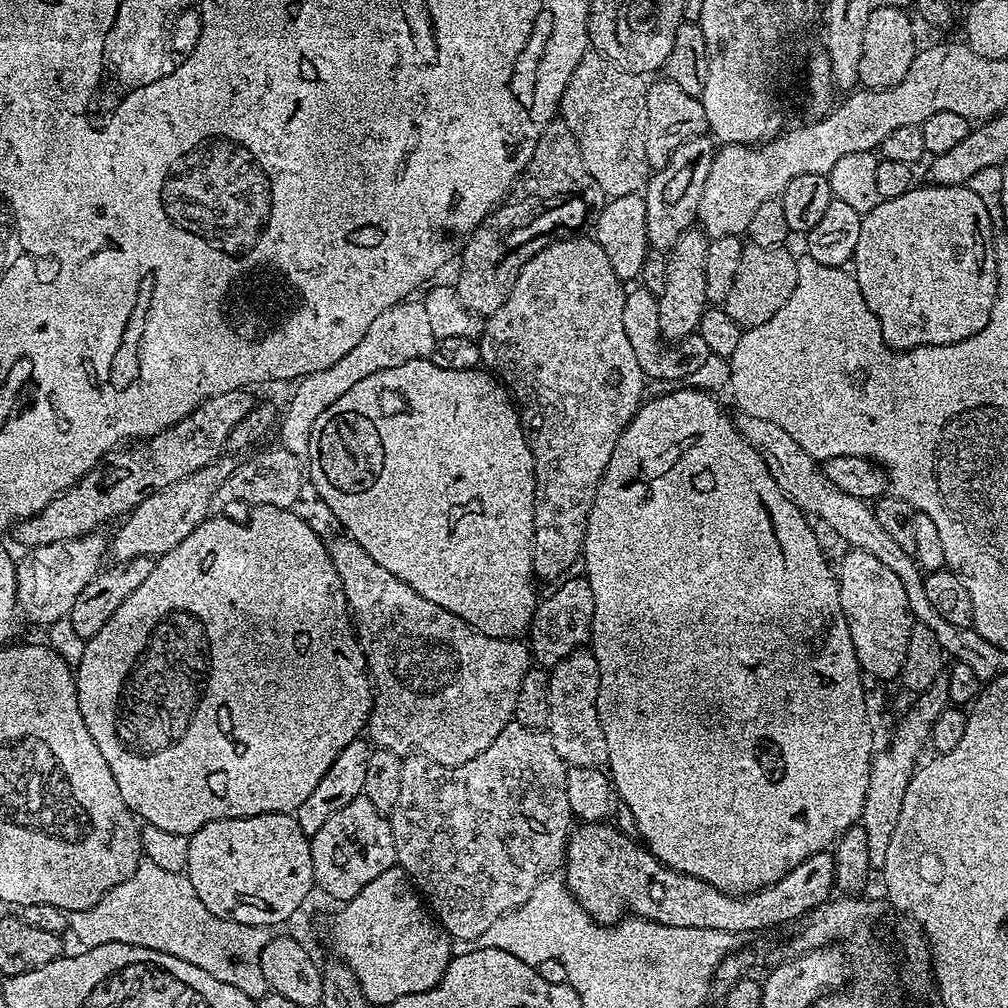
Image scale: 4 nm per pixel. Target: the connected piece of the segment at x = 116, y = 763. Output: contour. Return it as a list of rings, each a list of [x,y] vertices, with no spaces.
[[[261,504],[253,507],[249,512],[252,513],[249,514],[245,524],[239,524],[236,520],[227,520],[224,516],[207,518],[200,522],[200,525],[189,537],[182,539],[182,542],[178,542],[173,549],[160,556],[156,560],[154,570],[150,570],[146,582],[142,582],[142,586],[138,586],[138,590],[134,590],[134,594],[130,594],[130,598],[126,598],[126,602],[122,602],[122,606],[118,606],[118,610],[114,610],[114,614],[108,619],[106,626],[102,626],[102,630],[98,630],[98,634],[94,634],[87,640],[82,658],[74,668],[78,706],[82,718],[86,722],[86,730],[90,730],[90,738],[94,738],[98,750],[102,750],[102,758],[106,758],[106,766],[110,766],[110,774],[114,774],[114,782],[118,782],[118,794],[122,794],[122,802],[126,802],[133,817],[139,818],[144,824],[158,826],[158,830],[170,830],[170,834],[182,834],[189,837],[202,826],[206,826],[206,822],[215,820],[233,820],[267,812],[295,813],[296,808],[302,806],[302,802],[306,802],[306,798],[310,798],[310,794],[314,794],[314,786],[318,786],[318,782],[322,782],[326,770],[330,770],[334,758],[338,758],[338,754],[342,754],[342,750],[346,750],[346,746],[350,746],[350,742],[365,731],[368,716],[372,712],[372,697],[374,695],[372,677],[368,675],[368,664],[364,660],[360,641],[356,639],[354,621],[348,610],[348,599],[344,593],[342,582],[338,578],[338,570],[334,570],[334,562],[326,550],[321,533],[306,526],[306,522],[302,522],[302,518],[298,518],[296,512],[287,508],[275,508]]]

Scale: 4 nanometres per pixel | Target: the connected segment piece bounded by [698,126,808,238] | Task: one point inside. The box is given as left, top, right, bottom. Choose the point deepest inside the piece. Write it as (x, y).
(741, 177)

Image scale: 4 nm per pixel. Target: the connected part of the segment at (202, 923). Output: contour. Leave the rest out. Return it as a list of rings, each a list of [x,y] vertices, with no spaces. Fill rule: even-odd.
[[[141,858],[130,878],[109,888],[92,910],[94,920],[100,921],[107,943],[133,944],[158,950],[162,954],[174,954],[174,958],[182,958],[182,962],[190,962],[190,966],[198,966],[201,970],[206,970],[206,974],[214,974],[218,982],[226,982],[253,998],[259,998],[269,991],[268,980],[260,965],[260,956],[270,939],[269,933],[252,924],[239,924],[210,914],[210,910],[202,906],[202,898],[198,898],[184,872],[162,870],[162,866]]]

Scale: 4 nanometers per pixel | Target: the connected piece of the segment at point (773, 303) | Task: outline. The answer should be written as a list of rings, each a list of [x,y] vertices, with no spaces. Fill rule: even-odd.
[[[749,243],[742,250],[742,262],[738,262],[738,275],[734,278],[734,286],[730,286],[730,294],[726,294],[723,302],[724,313],[742,330],[758,328],[770,322],[786,302],[790,302],[790,294],[794,294],[794,286],[798,282],[797,257],[787,252],[787,247],[767,248]]]

